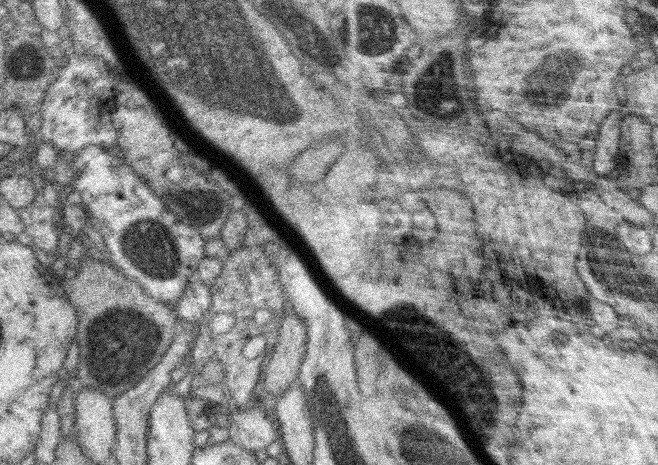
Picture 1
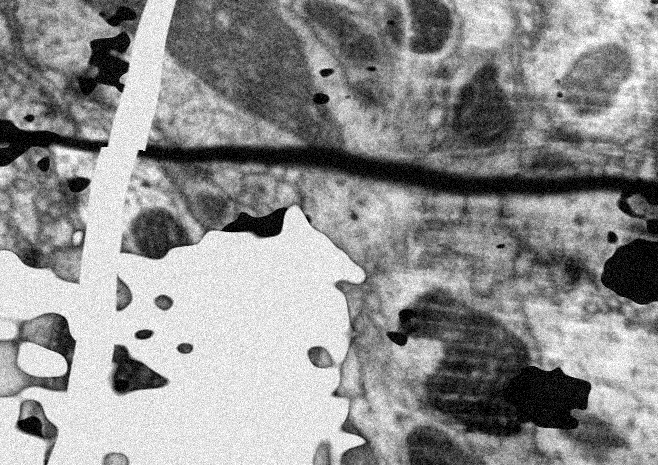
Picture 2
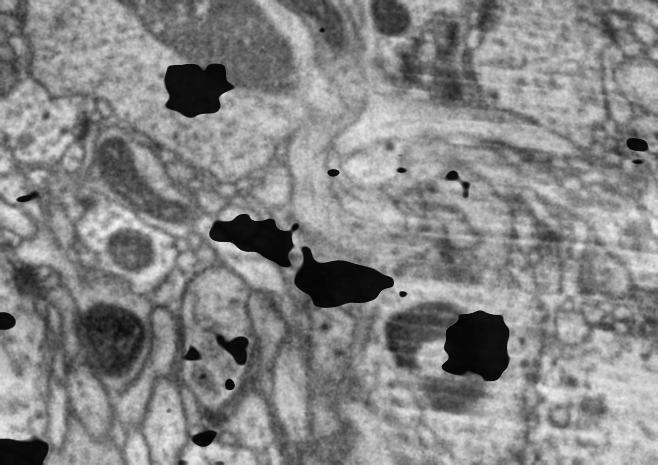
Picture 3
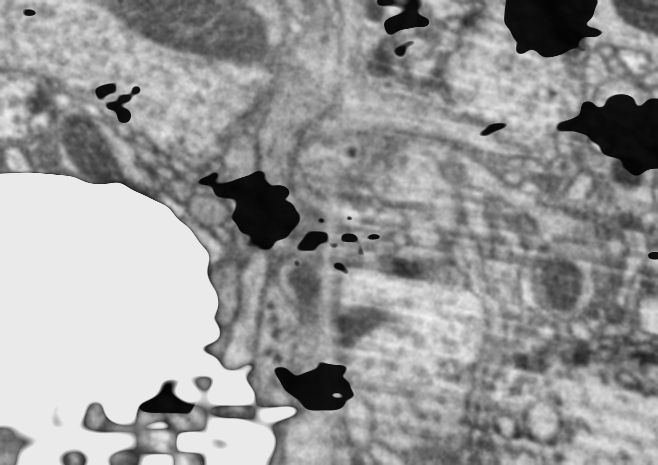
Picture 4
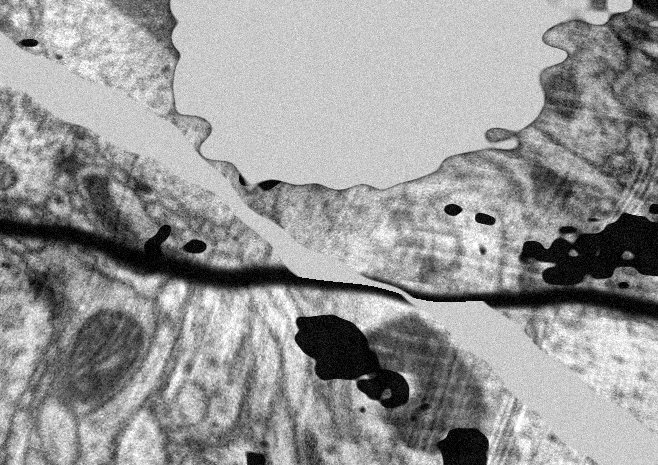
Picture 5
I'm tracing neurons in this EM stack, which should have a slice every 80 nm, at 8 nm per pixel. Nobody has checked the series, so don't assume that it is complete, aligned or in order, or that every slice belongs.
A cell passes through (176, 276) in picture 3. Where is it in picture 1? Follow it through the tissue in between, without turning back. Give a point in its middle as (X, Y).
(195, 303)

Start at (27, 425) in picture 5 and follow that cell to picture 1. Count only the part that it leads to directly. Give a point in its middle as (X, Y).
(50, 438)

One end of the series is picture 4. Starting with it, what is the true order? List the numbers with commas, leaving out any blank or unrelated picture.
4, 3, 5, 1, 2

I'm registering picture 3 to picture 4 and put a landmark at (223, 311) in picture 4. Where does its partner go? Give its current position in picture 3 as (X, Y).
(269, 323)

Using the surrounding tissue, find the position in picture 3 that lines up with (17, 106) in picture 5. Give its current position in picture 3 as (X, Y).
(33, 67)

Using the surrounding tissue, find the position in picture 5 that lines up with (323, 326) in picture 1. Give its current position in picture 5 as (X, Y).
(296, 359)

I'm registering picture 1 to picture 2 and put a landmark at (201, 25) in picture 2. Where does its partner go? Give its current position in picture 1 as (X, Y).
(169, 28)

